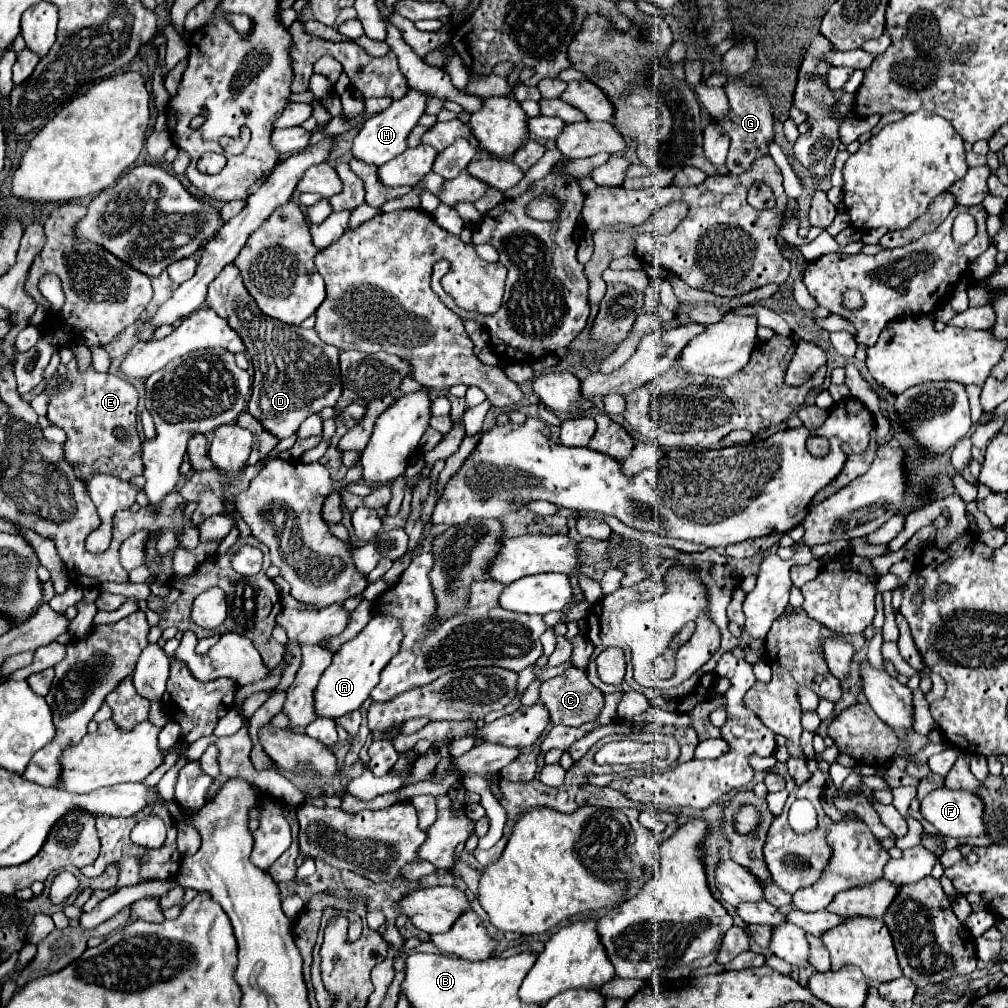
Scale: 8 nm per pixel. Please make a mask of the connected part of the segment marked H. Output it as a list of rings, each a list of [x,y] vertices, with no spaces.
[[[409,90],[403,98],[395,100],[387,110],[371,116],[353,140],[353,158],[361,160],[365,164],[381,166],[381,164],[393,160],[395,156],[399,156],[401,152],[405,152],[407,136],[409,136],[411,128],[417,124],[419,116],[425,112],[425,100],[427,100],[425,94],[421,94],[417,90]]]

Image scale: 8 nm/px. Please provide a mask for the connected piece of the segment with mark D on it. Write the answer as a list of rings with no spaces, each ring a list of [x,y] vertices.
[[[229,264],[225,270],[221,270],[219,276],[209,284],[207,306],[217,310],[217,314],[221,314],[237,334],[241,334],[247,346],[249,358],[255,368],[253,394],[247,402],[247,410],[255,420],[261,422],[267,432],[271,432],[279,440],[289,438],[305,418],[325,406],[337,404],[341,396],[339,348],[321,342],[315,330],[305,330],[301,326],[291,326],[265,316],[243,286],[241,272],[235,264]]]

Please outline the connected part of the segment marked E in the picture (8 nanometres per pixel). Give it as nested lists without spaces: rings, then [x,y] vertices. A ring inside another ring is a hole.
[[[77,358],[67,364],[67,374],[51,378],[45,382],[43,392],[49,396],[47,418],[67,432],[65,458],[73,464],[77,476],[83,482],[93,476],[93,472],[111,472],[121,476],[121,480],[131,480],[143,472],[141,460],[141,440],[137,436],[137,390],[131,382],[115,376],[101,374],[89,366],[85,372],[79,372]],[[67,380],[69,388],[59,388]],[[115,428],[121,428],[127,434],[125,442],[115,438]]]

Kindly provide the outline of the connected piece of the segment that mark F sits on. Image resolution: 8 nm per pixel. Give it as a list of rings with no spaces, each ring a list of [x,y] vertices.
[[[937,788],[921,800],[923,818],[945,836],[981,836],[985,824],[981,820],[979,796],[965,790]]]

